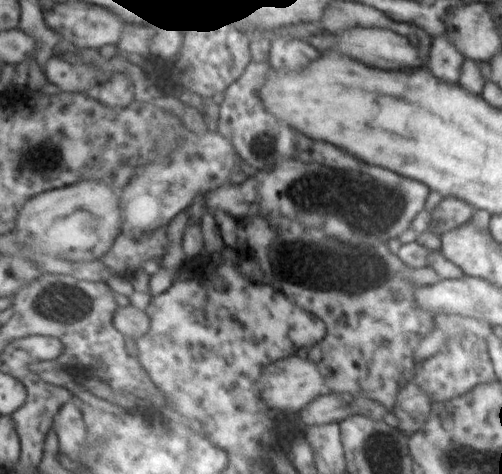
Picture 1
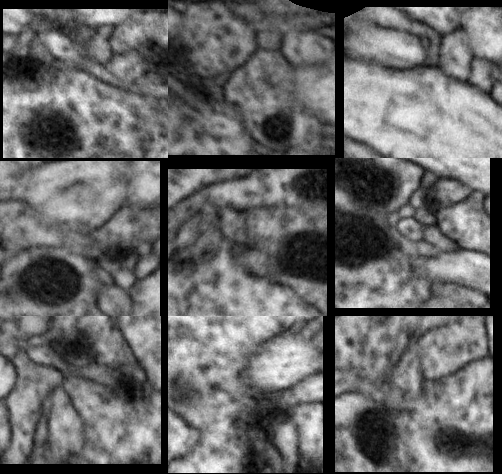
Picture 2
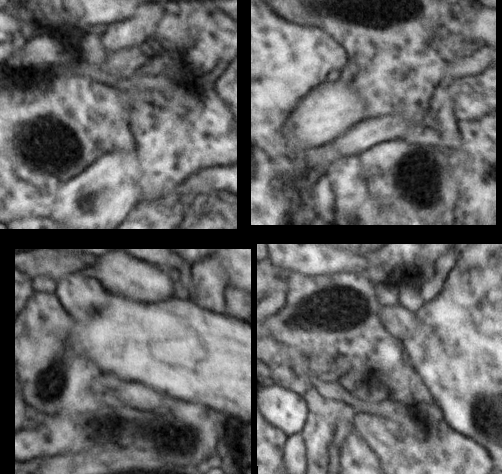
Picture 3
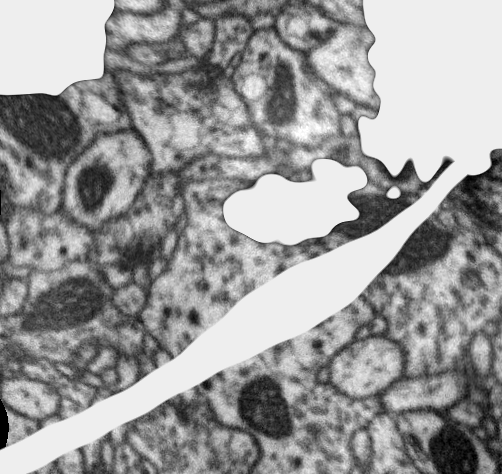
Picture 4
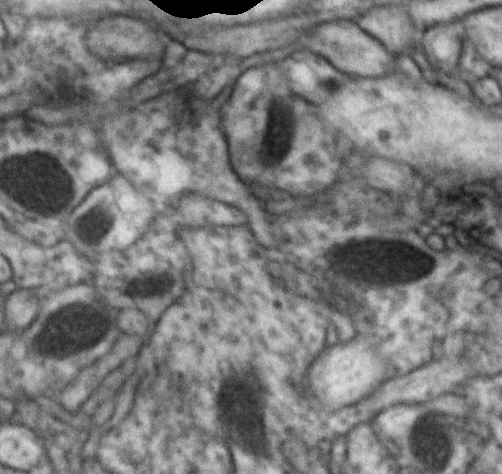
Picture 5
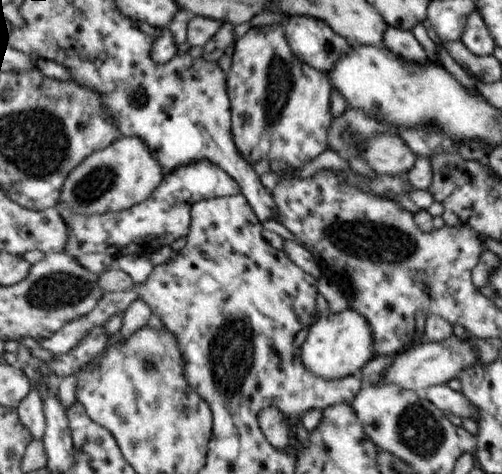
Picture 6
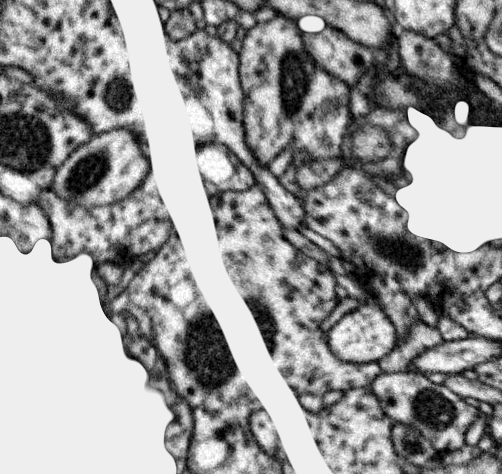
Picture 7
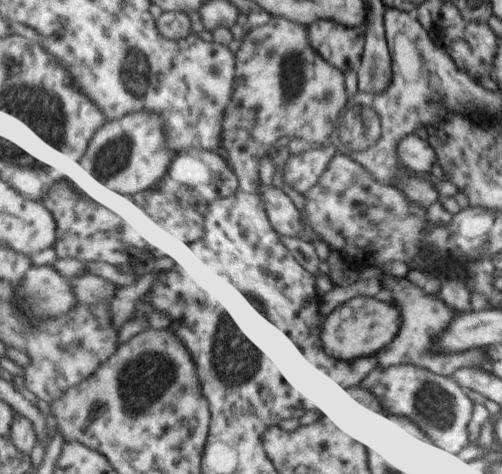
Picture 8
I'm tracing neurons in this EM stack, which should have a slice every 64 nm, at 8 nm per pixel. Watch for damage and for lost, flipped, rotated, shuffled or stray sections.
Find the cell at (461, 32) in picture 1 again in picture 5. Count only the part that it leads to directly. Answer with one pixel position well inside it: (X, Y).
(498, 35)

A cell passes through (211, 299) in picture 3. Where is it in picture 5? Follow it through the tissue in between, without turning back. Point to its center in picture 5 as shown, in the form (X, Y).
(443, 44)

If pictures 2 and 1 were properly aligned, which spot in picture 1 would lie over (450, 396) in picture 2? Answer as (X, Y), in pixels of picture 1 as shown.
(462, 418)

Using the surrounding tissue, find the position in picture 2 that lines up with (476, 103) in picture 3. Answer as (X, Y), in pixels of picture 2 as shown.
(446, 359)

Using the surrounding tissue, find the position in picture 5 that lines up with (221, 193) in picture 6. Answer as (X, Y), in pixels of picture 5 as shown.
(221, 223)

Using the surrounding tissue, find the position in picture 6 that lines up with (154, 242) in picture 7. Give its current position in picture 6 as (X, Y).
(180, 236)

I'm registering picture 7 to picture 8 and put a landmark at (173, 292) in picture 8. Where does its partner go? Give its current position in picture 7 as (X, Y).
(146, 293)

